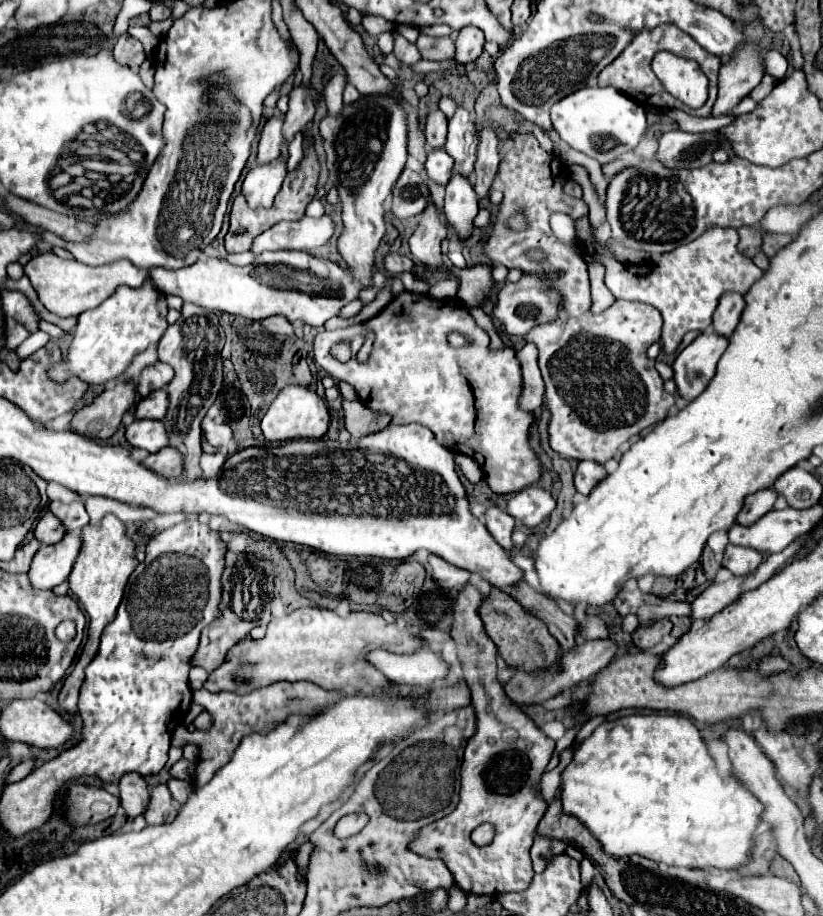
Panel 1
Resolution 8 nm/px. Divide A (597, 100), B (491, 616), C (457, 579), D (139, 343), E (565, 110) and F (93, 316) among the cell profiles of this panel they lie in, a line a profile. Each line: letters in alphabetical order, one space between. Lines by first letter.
A E
B
C
D F

